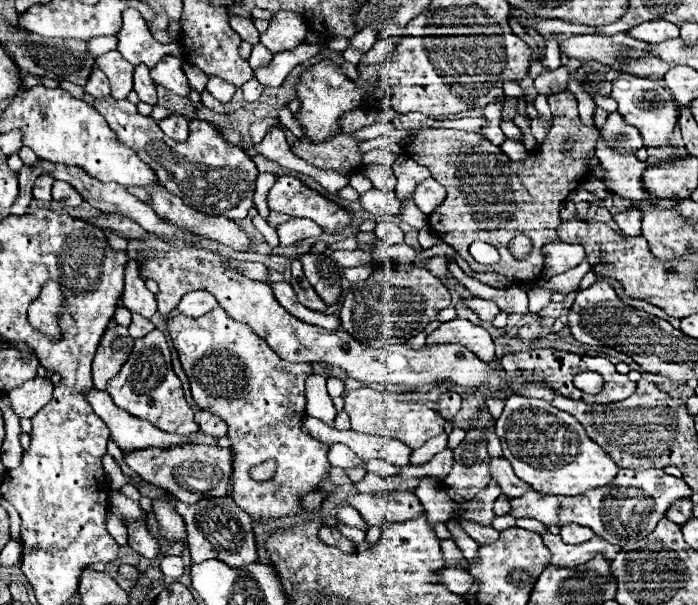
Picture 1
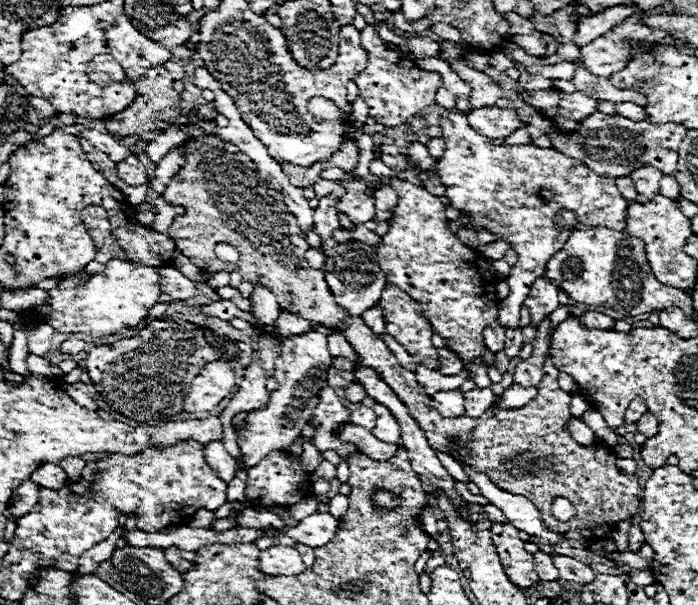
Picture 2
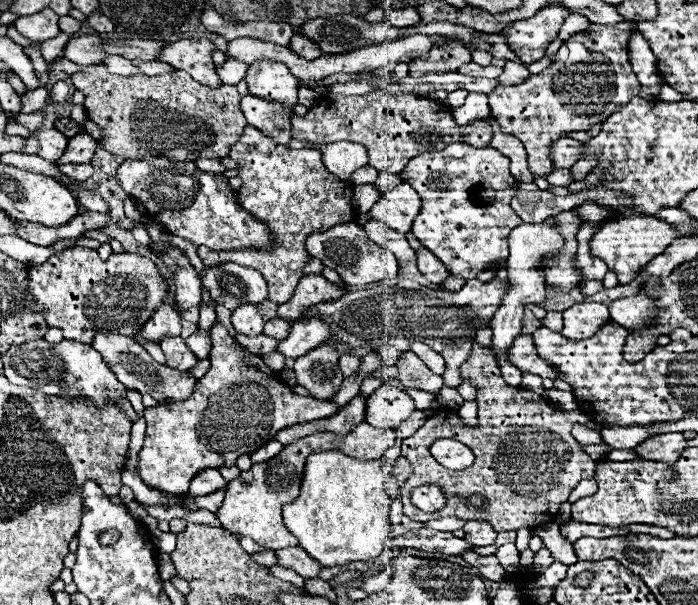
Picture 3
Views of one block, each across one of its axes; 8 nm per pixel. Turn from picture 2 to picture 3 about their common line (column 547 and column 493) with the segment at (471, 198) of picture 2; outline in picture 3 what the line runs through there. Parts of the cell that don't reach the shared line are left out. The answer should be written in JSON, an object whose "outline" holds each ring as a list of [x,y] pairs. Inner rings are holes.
{"outline":[[[452,142],[452,144],[448,144],[444,150],[438,150],[438,152],[424,152],[424,154],[420,154],[420,156],[412,158],[412,160],[406,164],[406,168],[400,172],[400,178],[402,178],[404,182],[412,184],[412,188],[416,188],[416,192],[418,192],[420,198],[422,198],[422,210],[420,210],[420,214],[416,216],[416,220],[414,220],[414,224],[412,224],[412,234],[414,234],[430,252],[434,252],[436,256],[440,256],[440,262],[448,268],[448,272],[450,272],[452,276],[458,276],[458,278],[464,278],[464,280],[474,280],[474,278],[478,278],[478,274],[486,272],[492,264],[504,262],[504,260],[508,258],[508,242],[506,242],[508,232],[510,232],[512,228],[516,228],[516,226],[522,224],[522,220],[520,220],[520,218],[512,212],[512,208],[510,208],[510,200],[512,200],[512,196],[516,194],[516,190],[512,190],[512,188],[516,188],[516,180],[512,178],[512,174],[510,174],[510,170],[508,170],[508,164],[510,164],[510,158],[504,156],[504,154],[500,154],[500,152],[494,150],[494,148],[474,148],[474,146],[468,146],[468,144],[464,144],[464,142]]]}

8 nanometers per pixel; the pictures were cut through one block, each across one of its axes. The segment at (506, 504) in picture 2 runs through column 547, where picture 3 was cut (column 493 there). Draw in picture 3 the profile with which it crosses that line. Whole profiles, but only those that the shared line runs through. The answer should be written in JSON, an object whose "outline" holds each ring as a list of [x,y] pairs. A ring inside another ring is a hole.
{"outline":[[[468,520],[464,524],[464,532],[466,532],[466,540],[472,546],[490,546],[496,540],[496,530],[492,528],[490,522],[484,520]]]}

